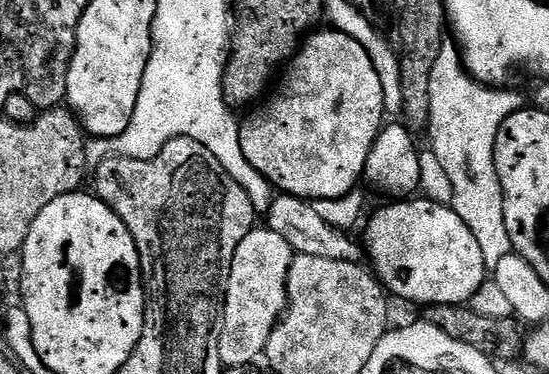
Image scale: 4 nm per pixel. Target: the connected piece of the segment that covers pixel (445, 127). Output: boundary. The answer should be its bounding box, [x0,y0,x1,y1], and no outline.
[427,41,527,273]

